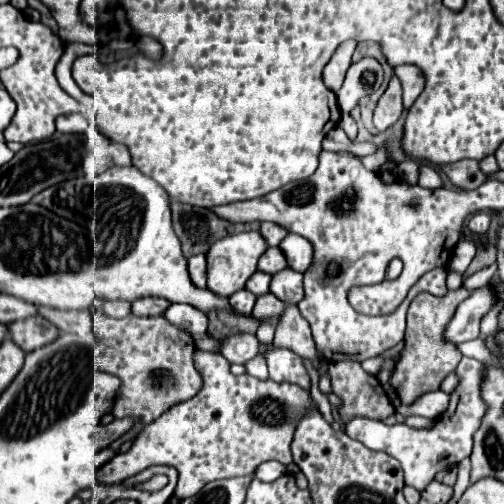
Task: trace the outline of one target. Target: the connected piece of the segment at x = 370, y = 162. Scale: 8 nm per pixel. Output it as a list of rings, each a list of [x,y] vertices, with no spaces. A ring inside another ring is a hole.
[[[382,145],[378,152],[370,156],[360,157],[360,160],[366,169],[378,172],[380,167],[387,161],[386,146]]]

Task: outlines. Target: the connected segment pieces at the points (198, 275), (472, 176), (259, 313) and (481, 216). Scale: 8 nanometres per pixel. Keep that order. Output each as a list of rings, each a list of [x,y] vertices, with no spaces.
[[[196,254],[188,262],[188,270],[192,276],[192,282],[200,288],[206,286],[206,254]]]
[[[460,160],[454,164],[444,164],[442,172],[456,184],[462,186],[464,190],[478,188],[480,184],[486,182],[486,176],[480,172],[476,160]]]
[[[268,292],[268,294],[264,294],[264,296],[260,296],[260,298],[256,300],[252,316],[256,316],[258,320],[278,318],[278,316],[284,312],[284,308],[286,308],[286,304],[284,304],[280,298],[276,298],[272,292]]]
[[[476,212],[470,216],[470,220],[466,222],[466,228],[472,232],[472,234],[482,234],[488,230],[488,224],[490,224],[490,216],[484,214],[484,212]]]

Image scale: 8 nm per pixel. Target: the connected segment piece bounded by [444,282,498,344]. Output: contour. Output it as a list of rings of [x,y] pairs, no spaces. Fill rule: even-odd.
[[[488,282],[486,286],[474,290],[456,310],[452,322],[446,328],[446,340],[460,344],[466,340],[478,338],[478,328],[480,320],[484,314],[492,310],[492,306],[498,302],[498,292],[496,288]]]

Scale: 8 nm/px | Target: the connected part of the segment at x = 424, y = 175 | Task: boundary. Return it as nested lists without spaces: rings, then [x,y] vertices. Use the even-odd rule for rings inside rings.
[[[422,166],[418,170],[418,184],[424,186],[424,188],[440,188],[442,186],[442,180],[440,180],[440,176],[432,168]]]

